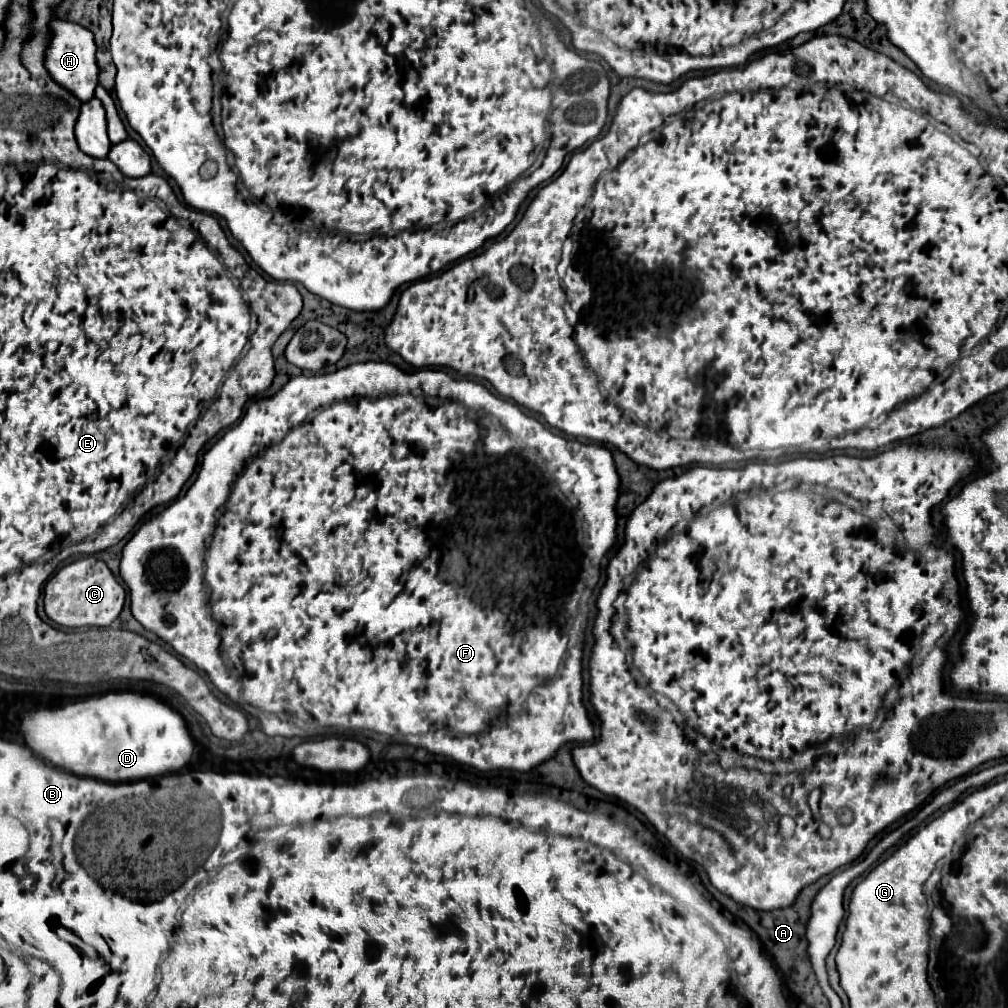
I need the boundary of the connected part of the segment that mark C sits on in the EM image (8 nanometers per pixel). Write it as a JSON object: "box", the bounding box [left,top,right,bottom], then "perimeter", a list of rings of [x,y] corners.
{"box":[43,557,125,627],"perimeter":[[[81,557],[63,565],[45,585],[43,607],[49,619],[61,627],[107,627],[121,613],[125,589],[115,581],[109,567],[95,557]]]}

